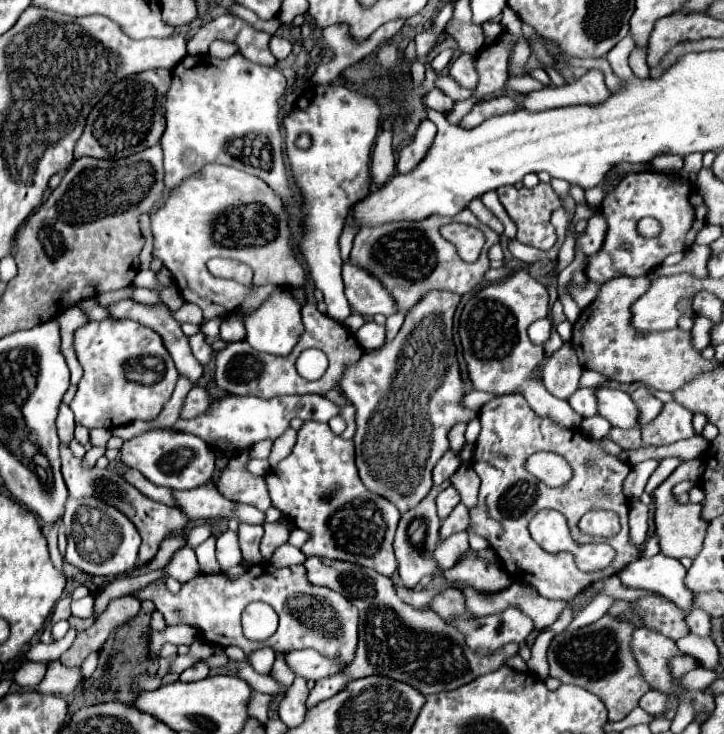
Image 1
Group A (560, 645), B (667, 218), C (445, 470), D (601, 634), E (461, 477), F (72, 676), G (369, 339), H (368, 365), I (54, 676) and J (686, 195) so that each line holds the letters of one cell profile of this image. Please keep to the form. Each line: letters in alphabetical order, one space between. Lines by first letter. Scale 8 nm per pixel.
A D
B J
C
E
F I
G
H

